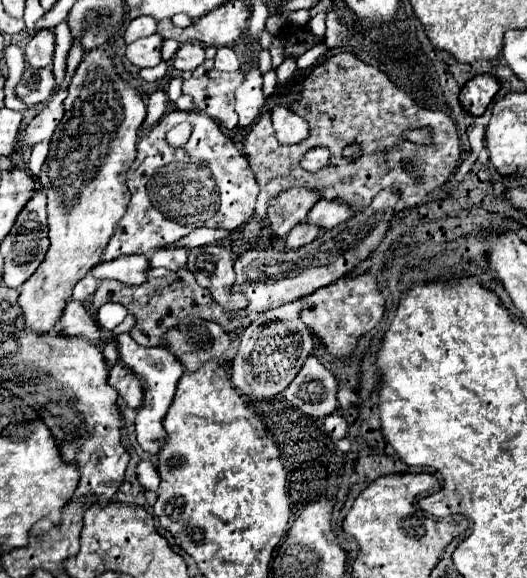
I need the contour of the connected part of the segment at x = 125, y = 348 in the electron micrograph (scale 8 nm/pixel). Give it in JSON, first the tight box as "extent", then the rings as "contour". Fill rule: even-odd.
{"extent":[117,334,185,460],"contour":[[[119,334],[117,336],[119,342],[119,354],[121,354],[121,362],[127,364],[141,380],[143,380],[143,388],[145,388],[145,400],[143,406],[137,410],[137,420],[135,420],[135,430],[137,430],[137,442],[141,444],[141,448],[149,454],[153,454],[153,458],[157,460],[157,454],[161,450],[161,440],[165,440],[165,430],[163,430],[163,420],[165,414],[173,402],[173,394],[177,390],[177,382],[181,380],[185,368],[181,366],[181,362],[177,362],[177,356],[173,352],[169,352],[167,348],[145,348],[139,346],[137,342],[133,342],[133,338],[129,334]]]}

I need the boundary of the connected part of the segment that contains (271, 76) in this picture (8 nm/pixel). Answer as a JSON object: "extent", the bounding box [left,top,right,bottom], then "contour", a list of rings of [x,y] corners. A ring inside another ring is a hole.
{"extent":[263,71,277,98],"contour":[[[269,71],[263,75],[263,96],[264,98],[271,98],[274,94],[277,76],[275,71]]]}

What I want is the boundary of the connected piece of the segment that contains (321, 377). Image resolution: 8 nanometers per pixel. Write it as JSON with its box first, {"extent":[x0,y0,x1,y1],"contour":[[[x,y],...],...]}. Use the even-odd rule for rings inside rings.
{"extent":[285,356,337,418],"contour":[[[309,356],[285,390],[285,398],[307,416],[325,418],[337,410],[337,380],[315,356]]]}

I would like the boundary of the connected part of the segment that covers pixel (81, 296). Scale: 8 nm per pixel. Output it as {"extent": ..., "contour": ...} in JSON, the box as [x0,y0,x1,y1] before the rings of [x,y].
{"extent":[73,274,97,300],"contour":[[[87,274],[81,282],[77,282],[77,286],[73,290],[73,298],[75,300],[87,300],[95,290],[97,290],[97,280],[91,274]]]}

